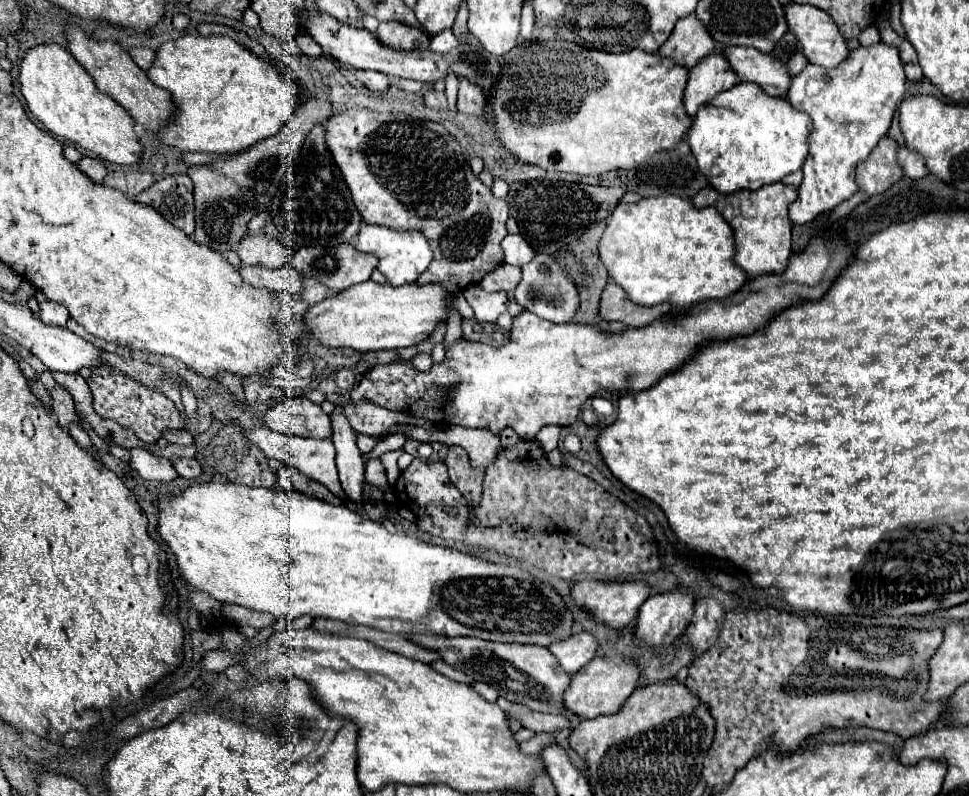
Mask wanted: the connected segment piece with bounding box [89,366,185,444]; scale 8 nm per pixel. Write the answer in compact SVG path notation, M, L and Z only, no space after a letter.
M109 366L95 368L89 378L89 388L93 392L95 412L101 418L115 420L123 428L131 430L145 444L155 444L161 438L161 432L165 428L179 428L181 430L185 426L185 420L179 416L177 408L173 406L173 402L167 396L145 388L143 384L131 380L129 376L125 376L123 372L115 370L115 368L113 370Z

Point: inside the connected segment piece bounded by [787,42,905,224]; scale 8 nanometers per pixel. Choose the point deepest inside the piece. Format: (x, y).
(851, 106)

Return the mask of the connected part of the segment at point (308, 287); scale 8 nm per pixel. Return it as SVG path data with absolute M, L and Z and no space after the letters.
M305 278L305 280L303 280L301 298L303 298L309 306L313 306L313 304L317 304L317 302L321 302L321 300L325 300L325 298L333 296L333 294L335 294L333 290L329 290L329 288L321 286L321 284L319 284L317 280L313 280L313 278Z

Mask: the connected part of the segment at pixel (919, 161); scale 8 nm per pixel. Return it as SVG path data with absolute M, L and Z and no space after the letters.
M901 148L899 150L899 158L897 158L901 170L903 170L903 176L905 178L923 178L927 172L925 172L925 162L921 156L909 152L907 148Z

